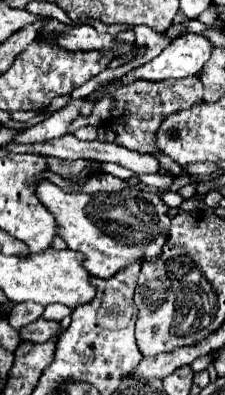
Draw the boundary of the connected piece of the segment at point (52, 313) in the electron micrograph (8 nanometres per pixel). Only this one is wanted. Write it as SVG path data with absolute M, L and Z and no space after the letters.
M52 304L52 306L46 306L42 318L44 318L44 320L58 320L58 322L60 322L60 318L62 318L62 316L68 316L68 314L72 314L72 310L70 310L68 306Z

